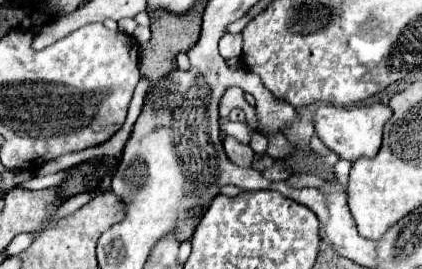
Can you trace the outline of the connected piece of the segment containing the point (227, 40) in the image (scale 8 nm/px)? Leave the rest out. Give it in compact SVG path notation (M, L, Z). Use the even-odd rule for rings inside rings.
M223 35L223 39L219 41L219 51L225 59L229 57L241 57L241 35Z

